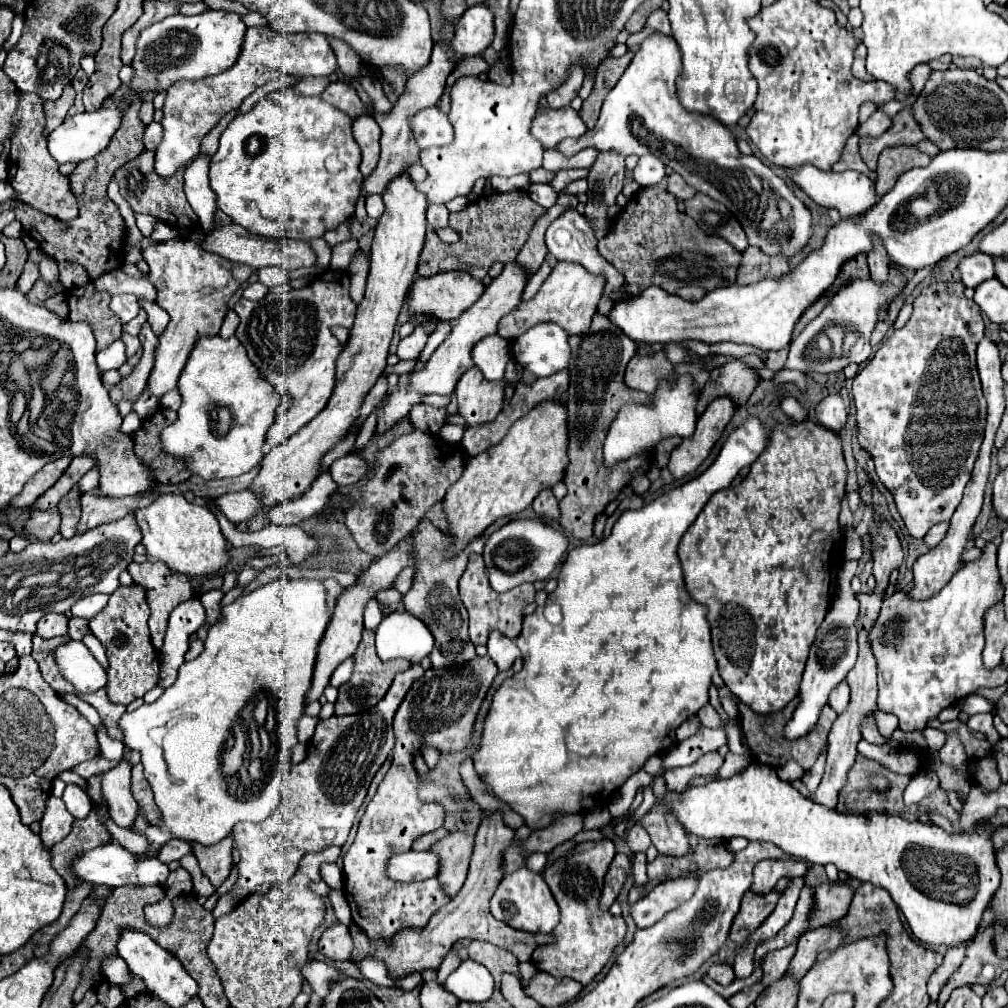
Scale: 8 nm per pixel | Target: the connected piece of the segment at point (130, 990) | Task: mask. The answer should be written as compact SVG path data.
M132 973L131 975L132 975L132 979L127 984L119 985L126 999L130 999L146 991L146 986L143 980L139 978L137 975L134 975Z

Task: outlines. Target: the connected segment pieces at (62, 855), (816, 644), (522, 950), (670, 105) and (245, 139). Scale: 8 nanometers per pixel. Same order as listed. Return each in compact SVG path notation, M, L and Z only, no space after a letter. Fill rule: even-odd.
M91 811L89 817L75 821L71 825L69 835L49 849L51 851L51 865L55 867L57 873L61 873L67 887L79 885L77 879L71 879L73 875L67 869L69 859L75 859L77 855L81 855L81 851L89 851L89 849L95 849L95 847L107 843L109 839L111 839L109 831L99 823L99 817Z
M847 561L843 565L843 569L839 571L837 577L837 597L825 617L825 621L821 623L817 637L811 645L809 651L809 659L807 659L807 667L803 673L803 681L801 681L801 703L793 713L793 719L787 723L785 727L785 737L789 739L799 739L803 737L807 731L811 731L819 719L819 713L823 709L823 705L827 703L829 691L845 679L845 675L849 673L849 669L855 665L857 659L857 615L859 615L859 601L855 591L851 589L851 579L855 577L857 571L857 561Z
M491 815L491 817L483 817L481 819L481 827L475 835L475 849L473 849L473 857L471 857L471 867L467 873L467 881L463 885L463 889L445 905L441 907L429 921L429 925L425 929L409 929L409 931L399 931L391 943L385 941L369 941L363 931L357 925L349 925L349 933L353 937L353 955L349 961L359 963L365 957L375 957L379 961L383 961L389 967L389 973L393 975L393 979L403 979L405 975L417 971L425 971L425 969L439 969L441 965L441 957L445 957L445 953L453 947L453 943L457 939L479 939L479 941L487 941L499 949L511 951L521 963L531 959L531 953L535 951L535 947L539 945L547 945L553 943L555 935L533 935L533 933L525 933L525 931L517 931L501 921L497 921L491 911L489 911L489 901L495 893L495 889L499 887L501 879L503 879L503 869L501 869L501 861L503 861L503 853L507 851L507 847L513 843L513 829L509 829L501 815Z
M657 31L641 43L631 65L605 97L597 125L573 143L563 139L555 149L565 157L573 157L585 147L615 151L623 157L653 153L679 173L697 193L705 193L713 201L725 203L745 229L749 245L761 249L765 255L795 257L813 235L811 211L795 197L791 187L773 173L773 169L763 165L755 155L741 155L733 133L723 123L709 115L687 111L679 103L677 79L681 77L681 69L681 51L675 39ZM675 147L691 161L675 161Z
M285 87L259 99L253 109L239 113L219 137L219 149L209 161L209 185L217 195L217 207L249 233L311 241L339 227L355 213L355 203L361 195L363 175L359 171L361 149L351 131L353 119L321 97L303 97ZM337 153L343 169L329 173L325 159Z

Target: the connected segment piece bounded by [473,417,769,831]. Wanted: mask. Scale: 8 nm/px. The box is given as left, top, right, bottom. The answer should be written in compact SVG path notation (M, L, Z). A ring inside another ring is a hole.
M749 417L741 427L737 427L729 439L725 441L721 453L717 455L717 459L713 461L713 465L703 471L699 477L687 481L685 485L681 487L675 487L671 489L669 493L661 495L659 499L651 501L649 505L637 509L637 511L625 511L619 521L615 523L611 535L595 545L581 545L573 551L569 551L567 559L563 561L561 565L561 571L559 571L559 585L557 589L549 595L549 603L557 603L561 607L561 613L563 613L563 621L559 625L551 625L545 615L543 615L543 607L537 607L537 611L533 615L527 615L525 617L525 627L521 631L521 635L517 637L517 647L521 649L521 657L523 657L523 669L519 673L515 673L511 677L511 683L509 679L505 679L501 683L501 687L495 691L493 695L493 703L489 707L489 713L487 713L487 719L485 719L485 727L483 727L483 735L481 735L481 743L479 743L479 749L475 751L473 755L473 763L475 763L475 771L479 775L479 779L487 785L487 791L493 793L499 801L507 803L513 811L517 811L523 819L525 819L525 825L531 829L531 831L537 831L537 829L543 829L543 827L549 827L557 815L567 815L567 813L585 813L587 809L593 809L597 805L607 805L613 797L613 793L633 775L637 773L639 769L643 769L645 761L651 757L651 755L659 755L659 753L665 753L663 757L663 771L659 771L658 774L654 775L654 779L662 776L667 769L671 767L681 767L681 765L691 765L695 763L701 755L709 753L709 751L717 751L721 745L727 743L727 733L723 727L719 729L709 729L709 727L701 727L697 735L685 739L685 741L679 741L675 739L675 731L677 727L691 715L695 715L701 707L705 707L709 703L709 687L711 687L711 677L713 673L717 671L717 661L713 657L713 647L711 647L711 633L709 633L709 623L705 619L705 607L691 601L689 599L689 593L685 589L685 581L683 581L683 571L681 571L681 563L677 559L677 545L683 537L683 533L687 531L687 527L697 519L697 515L701 513L701 509L705 507L705 503L711 499L711 495L719 489L727 489L731 485L731 481L735 479L735 475L739 473L739 469L751 465L759 455L761 451L767 447L767 433L765 433L765 425L755 419L755 417Z

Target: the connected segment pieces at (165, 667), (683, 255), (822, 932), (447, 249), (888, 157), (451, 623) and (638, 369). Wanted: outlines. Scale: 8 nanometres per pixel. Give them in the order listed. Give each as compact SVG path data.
M197 597L181 603L169 617L169 627L165 635L163 649L159 651L159 661L161 661L161 677L159 677L159 687L167 689L175 683L177 671L183 665L183 655L189 649L189 639L191 633L195 633L205 619L205 609L199 603Z
M645 187L639 189L627 203L625 209L619 211L615 221L611 223L611 229L605 239L599 241L599 253L625 277L627 291L633 295L641 295L643 289L655 285L661 287L667 293L677 293L685 285L697 285L705 291L713 291L719 287L729 287L735 283L737 267L741 261L741 253L733 251L729 243L725 243L719 237L705 235L699 231L697 223L679 211L675 195L661 187Z
M817 927L813 931L807 931L799 943L797 943L797 951L789 963L789 969L787 969L787 975L793 975L795 979L801 979L815 963L817 955L821 951L835 951L843 939L845 939L845 931L837 929L837 927Z
M523 189L509 191L509 193L483 195L477 201L469 203L467 209L459 213L451 213L449 225L461 235L457 243L447 245L437 237L435 231L427 231L427 239L421 251L417 273L421 277L431 277L441 271L467 271L471 277L481 281L493 263L497 261L511 263L517 257L517 253L521 251L523 243L529 237L533 223L543 213L545 209L537 205L535 201L531 201L529 193Z
M917 147L885 149L879 155L879 163L877 163L877 181L875 181L877 195L881 197L887 191L891 191L901 173L915 169L915 167L927 167L929 161L931 161L931 157L921 153Z
M421 519L419 525L405 539L407 553L413 559L411 563L415 567L415 577L413 577L413 585L411 585L409 593L403 597L403 605L405 605L405 611L409 611L417 619L421 619L427 625L427 629L433 633L435 649L431 651L429 657L431 657L433 667L437 667L437 669L443 665L457 665L457 663L463 663L463 661L475 657L475 645L471 643L469 633L467 633L467 627L469 627L467 609L463 607L463 603L459 599L457 581L465 571L469 553L471 551L481 553L485 547L485 539L483 537L475 539L475 543L471 543L459 557L453 557L453 559L449 559L445 555L449 545L451 545L449 535L445 535L437 527L433 527L433 523L429 519Z
M659 351L655 357L637 357L635 355L627 365L625 385L629 389L645 391L645 393L653 395L657 391L659 379L673 381L673 377L675 377L673 365L667 361L663 351Z

